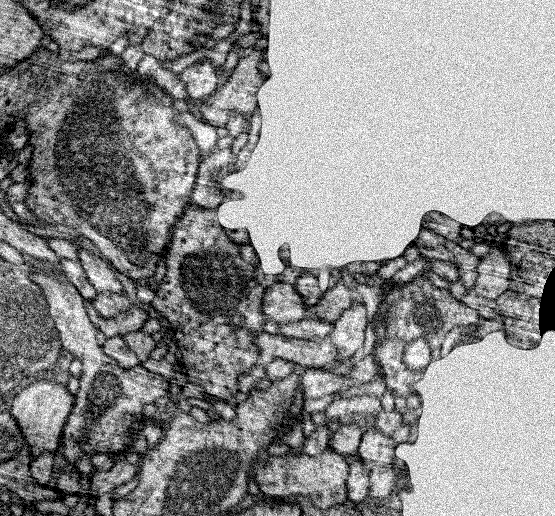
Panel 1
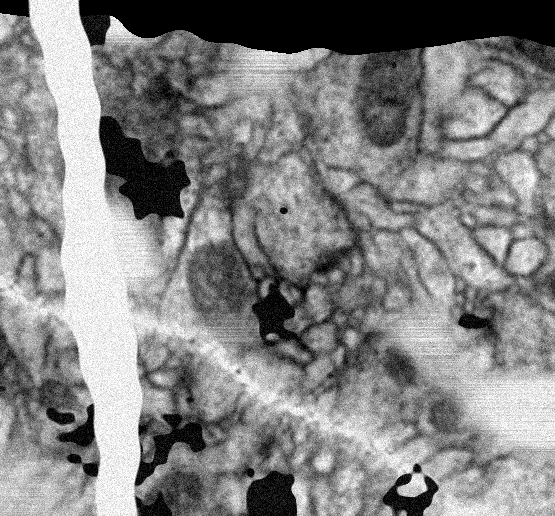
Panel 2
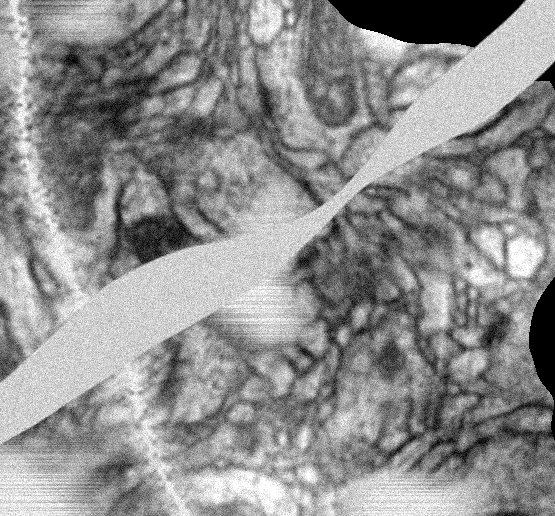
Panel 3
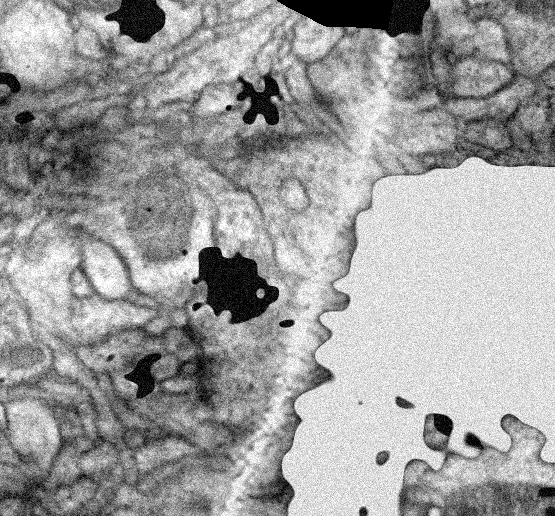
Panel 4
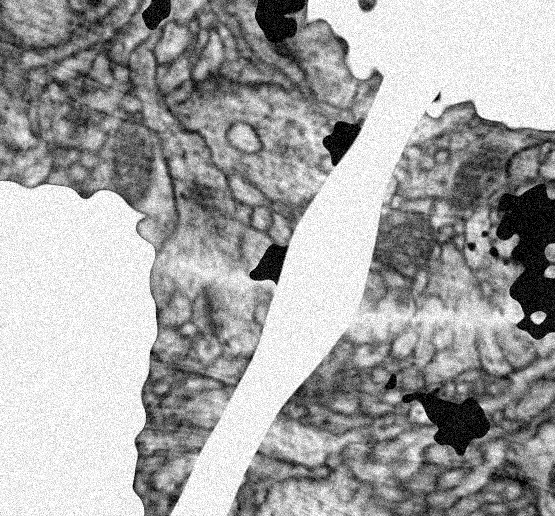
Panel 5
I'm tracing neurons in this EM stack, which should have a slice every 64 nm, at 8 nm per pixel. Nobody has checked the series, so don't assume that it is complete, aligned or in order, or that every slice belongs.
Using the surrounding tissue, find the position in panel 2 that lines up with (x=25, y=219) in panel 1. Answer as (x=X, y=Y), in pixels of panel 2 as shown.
(x=15, y=207)

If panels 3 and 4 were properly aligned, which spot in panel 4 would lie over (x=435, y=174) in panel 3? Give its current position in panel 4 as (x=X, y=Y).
(x=476, y=137)

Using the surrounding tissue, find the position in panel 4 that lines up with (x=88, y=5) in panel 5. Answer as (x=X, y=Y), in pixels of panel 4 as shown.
(x=100, y=53)

